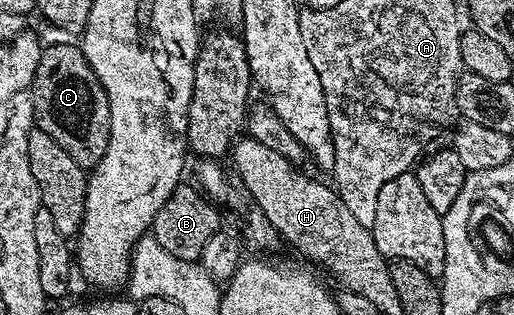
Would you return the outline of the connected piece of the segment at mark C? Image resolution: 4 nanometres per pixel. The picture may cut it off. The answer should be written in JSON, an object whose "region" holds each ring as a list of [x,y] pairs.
{"region":[[[52,45],[49,49],[47,46],[40,54],[30,92],[35,128],[46,131],[78,167],[86,171],[95,169],[110,139],[110,103],[81,46]]]}

